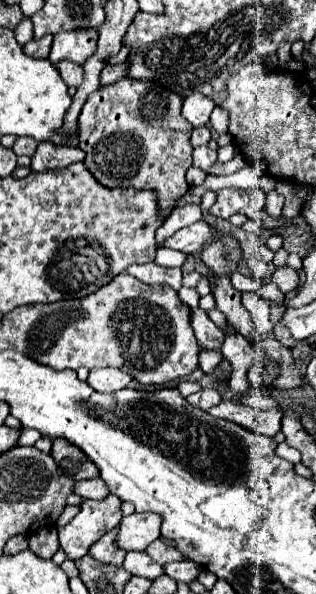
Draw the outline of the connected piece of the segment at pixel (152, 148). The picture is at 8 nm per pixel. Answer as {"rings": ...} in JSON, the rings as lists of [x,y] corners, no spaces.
{"rings":[[[123,78],[115,84],[103,86],[87,96],[81,116],[79,116],[79,148],[83,148],[85,166],[87,170],[107,188],[117,186],[133,186],[133,188],[147,188],[159,192],[159,206],[165,216],[169,216],[171,208],[175,206],[177,196],[183,196],[189,190],[185,180],[185,170],[191,166],[191,124],[183,120],[179,108],[183,98],[175,92],[157,86],[149,80],[131,80]]]}

